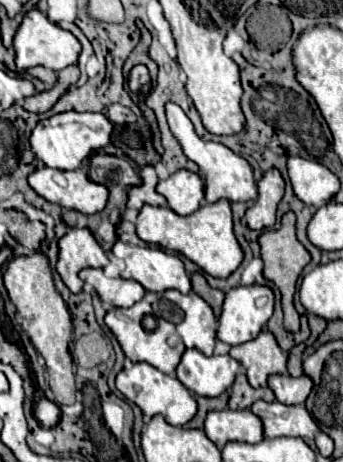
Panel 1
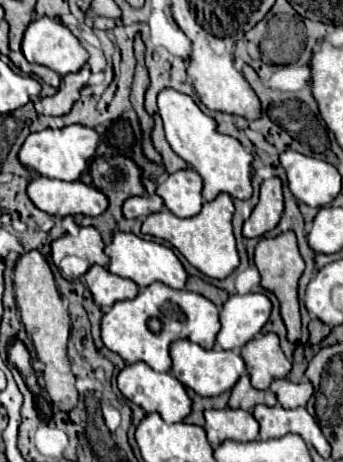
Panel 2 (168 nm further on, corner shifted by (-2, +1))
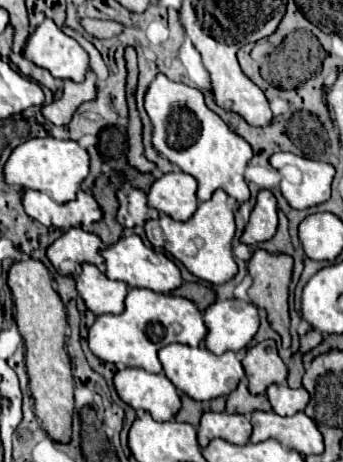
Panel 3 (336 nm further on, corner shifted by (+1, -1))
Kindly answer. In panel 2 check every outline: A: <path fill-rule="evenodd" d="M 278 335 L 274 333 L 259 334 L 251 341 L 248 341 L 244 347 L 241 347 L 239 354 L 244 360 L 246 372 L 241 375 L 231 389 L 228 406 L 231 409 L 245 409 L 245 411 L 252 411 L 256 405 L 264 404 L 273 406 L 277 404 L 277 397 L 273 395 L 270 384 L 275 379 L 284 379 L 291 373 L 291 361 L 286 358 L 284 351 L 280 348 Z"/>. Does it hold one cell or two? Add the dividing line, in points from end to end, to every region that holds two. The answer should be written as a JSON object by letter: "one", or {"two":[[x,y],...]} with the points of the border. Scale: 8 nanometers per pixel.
{"A":{"two":[[246,371],[250,382],[256,388],[268,388]]}}

